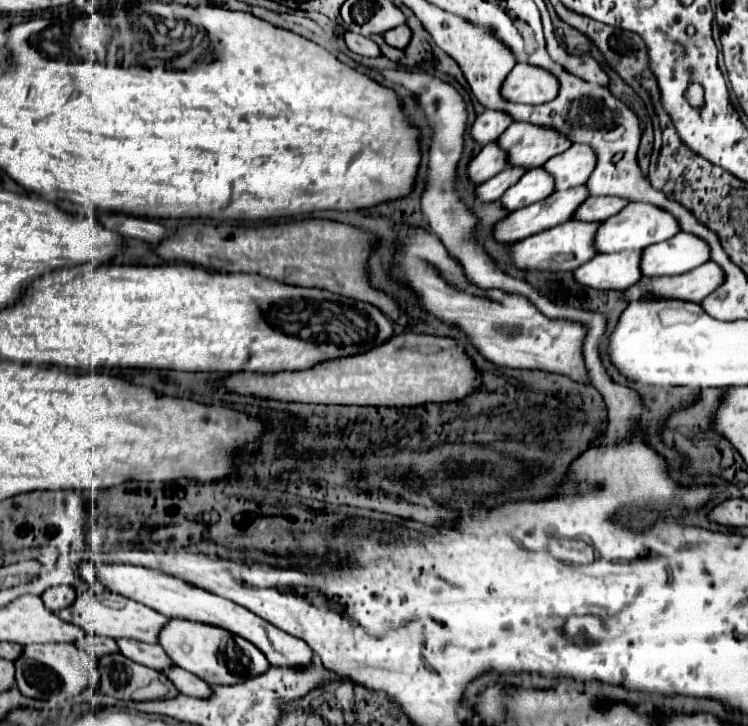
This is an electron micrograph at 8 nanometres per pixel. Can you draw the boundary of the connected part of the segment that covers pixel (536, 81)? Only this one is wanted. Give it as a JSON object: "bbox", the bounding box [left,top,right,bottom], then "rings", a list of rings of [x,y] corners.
{"bbox":[501,64,557,104],"rings":[[[517,64],[501,86],[501,96],[517,104],[543,104],[557,96],[557,80],[547,70]]]}

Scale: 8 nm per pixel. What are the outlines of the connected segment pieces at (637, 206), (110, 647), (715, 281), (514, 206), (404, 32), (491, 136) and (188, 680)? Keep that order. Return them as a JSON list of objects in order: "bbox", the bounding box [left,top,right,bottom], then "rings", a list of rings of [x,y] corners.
[{"bbox":[595,202,679,254],"rings":[[[633,202],[633,204],[627,204],[621,212],[611,216],[609,220],[599,224],[597,234],[595,234],[595,250],[597,250],[597,254],[615,254],[615,252],[623,252],[623,250],[643,250],[651,244],[669,240],[677,232],[679,232],[677,220],[669,212],[665,212],[653,204]]]},{"bbox":[75,634,119,658],"rings":[[[87,634],[81,640],[75,640],[75,646],[101,658],[103,654],[111,654],[111,652],[119,652],[117,644],[113,638],[105,638],[105,636],[95,636],[95,634]]]},{"bbox":[621,262,723,304],"rings":[[[715,262],[701,264],[681,276],[663,278],[641,278],[633,288],[621,292],[621,300],[631,304],[633,300],[653,298],[653,300],[685,300],[701,302],[723,282],[723,272]]]},{"bbox":[501,170,553,212],"rings":[[[527,170],[517,184],[513,184],[503,196],[501,196],[501,208],[507,212],[525,208],[533,202],[545,200],[553,192],[553,178],[543,170]]]},{"bbox":[381,24,411,48],"rings":[[[401,24],[401,26],[397,26],[397,28],[389,30],[389,32],[381,34],[381,36],[385,38],[385,42],[387,42],[389,46],[393,46],[393,48],[405,48],[405,46],[409,44],[411,30],[409,30],[405,24]]]},{"bbox":[471,110,513,146],"rings":[[[485,110],[481,116],[477,116],[477,120],[475,120],[473,128],[471,128],[471,138],[477,144],[485,146],[489,142],[495,142],[511,122],[513,120],[507,114]]]},{"bbox":[163,666,211,696],"rings":[[[173,666],[173,668],[167,668],[165,672],[163,672],[173,684],[175,684],[175,688],[181,692],[181,694],[185,694],[185,696],[211,696],[211,688],[209,688],[209,684],[207,682],[203,682],[201,678],[197,678],[195,674],[191,674],[191,672],[187,672],[187,670],[183,670],[183,668],[179,668],[179,666]]]}]

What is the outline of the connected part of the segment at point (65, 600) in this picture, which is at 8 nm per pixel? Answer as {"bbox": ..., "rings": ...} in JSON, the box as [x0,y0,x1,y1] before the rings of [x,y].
{"bbox":[41,586,75,612],"rings":[[[53,586],[53,588],[47,588],[41,598],[43,598],[43,604],[51,612],[55,612],[55,610],[61,610],[73,604],[75,588],[73,586]]]}

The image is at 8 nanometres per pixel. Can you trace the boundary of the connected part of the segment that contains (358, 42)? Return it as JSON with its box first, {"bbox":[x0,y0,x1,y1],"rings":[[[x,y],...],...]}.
{"bbox":[345,32,381,58],"rings":[[[345,32],[345,42],[347,42],[347,48],[359,56],[367,56],[367,58],[377,58],[381,56],[377,44],[365,36],[359,36],[355,32]]]}

